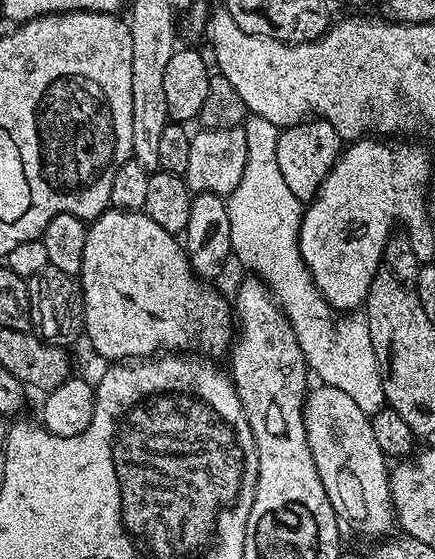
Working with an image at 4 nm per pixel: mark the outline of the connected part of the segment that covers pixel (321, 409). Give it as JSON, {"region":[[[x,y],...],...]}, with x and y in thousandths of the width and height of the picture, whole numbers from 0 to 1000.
{"region":[[[726,689],[699,708],[699,758],[703,785],[713,789],[713,810],[722,810],[722,839],[731,839],[740,875],[749,875],[749,889],[759,889],[759,903],[775,928],[798,941],[802,936],[814,948],[830,950],[837,957],[890,959],[903,948],[899,943],[906,943],[901,884],[892,859],[897,828],[860,782],[853,748],[832,732],[823,732],[823,723],[798,703],[786,703],[786,696]]]}

